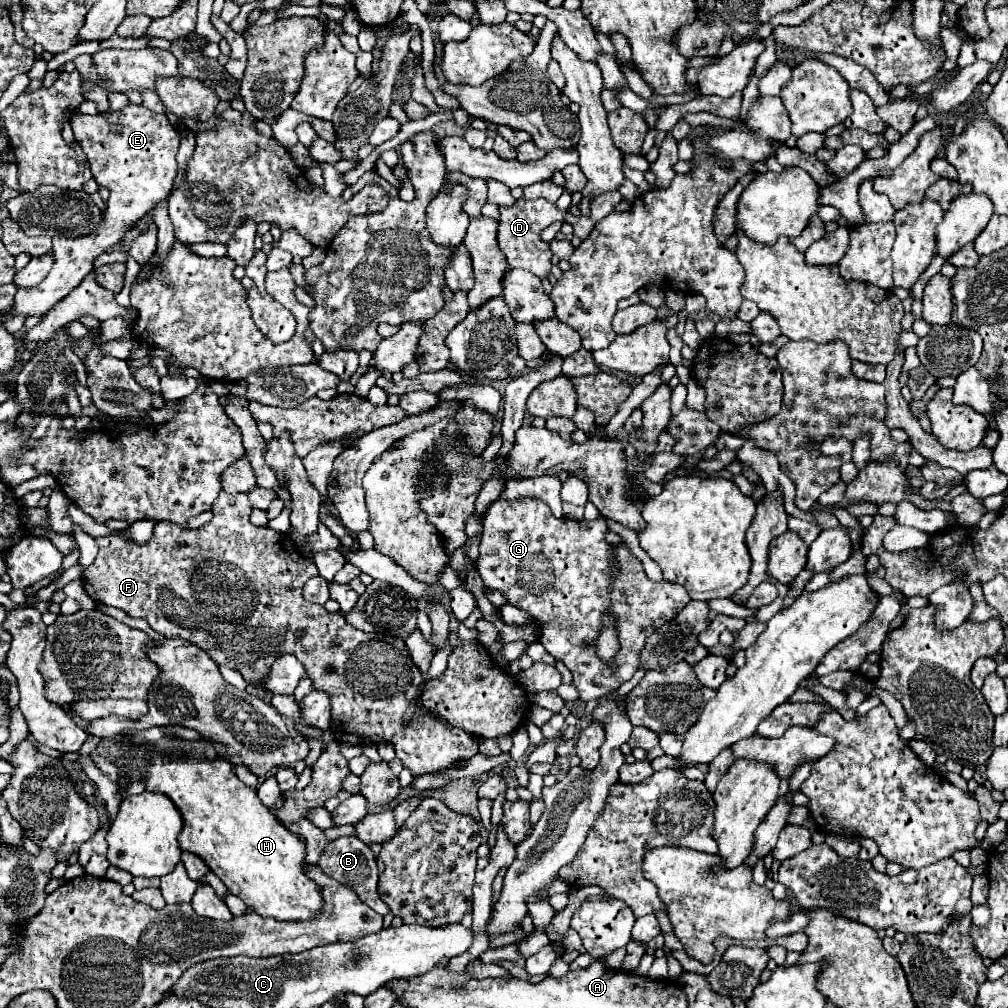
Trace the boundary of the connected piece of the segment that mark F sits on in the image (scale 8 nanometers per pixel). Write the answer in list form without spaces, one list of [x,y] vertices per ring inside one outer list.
[[[220,491],[210,511],[214,515],[212,521],[194,531],[168,521],[156,523],[152,539],[144,545],[124,539],[120,531],[98,537],[96,543],[100,551],[94,563],[82,573],[86,593],[94,601],[122,609],[130,617],[146,619],[154,631],[166,637],[188,639],[204,649],[218,665],[240,671],[242,677],[256,687],[264,683],[262,675],[270,671],[274,657],[280,653],[296,655],[314,681],[314,689],[330,695],[330,731],[334,733],[334,741],[348,745],[362,745],[366,739],[372,739],[372,743],[388,741],[394,745],[396,757],[410,769],[412,777],[446,771],[478,753],[478,739],[432,717],[422,707],[416,711],[410,725],[402,725],[402,715],[412,705],[418,695],[418,685],[422,683],[422,673],[412,663],[402,639],[358,631],[344,623],[344,613],[328,613],[322,605],[304,601],[302,587],[310,577],[318,575],[316,565],[300,555],[288,535],[270,527],[254,527],[248,521],[252,507],[246,493],[228,495]]]

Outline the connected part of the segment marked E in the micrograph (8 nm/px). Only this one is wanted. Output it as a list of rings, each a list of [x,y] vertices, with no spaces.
[[[132,103],[124,111],[112,111],[110,115],[78,113],[76,119],[72,119],[72,131],[90,161],[90,169],[96,183],[110,191],[108,209],[94,233],[78,239],[64,239],[64,237],[52,239],[54,241],[52,271],[36,287],[30,289],[18,287],[16,303],[10,309],[10,313],[4,315],[2,319],[14,315],[44,315],[48,309],[52,309],[60,299],[72,293],[80,285],[80,281],[92,271],[94,259],[108,247],[114,247],[118,239],[124,235],[126,227],[134,227],[134,223],[140,221],[154,207],[154,203],[166,199],[172,189],[178,171],[176,151],[180,135],[168,123],[164,113],[160,115],[146,109],[144,105],[132,105]]]

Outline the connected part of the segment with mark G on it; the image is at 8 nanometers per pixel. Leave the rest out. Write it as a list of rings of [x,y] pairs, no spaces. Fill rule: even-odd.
[[[498,499],[488,507],[484,515],[480,557],[476,561],[476,571],[488,589],[502,591],[512,605],[528,611],[536,619],[540,627],[538,641],[554,659],[562,661],[572,671],[574,685],[582,701],[606,697],[608,693],[614,693],[622,683],[630,681],[640,665],[640,647],[644,647],[644,637],[648,637],[664,623],[672,621],[690,601],[684,587],[666,581],[660,583],[650,581],[644,573],[642,563],[632,555],[632,551],[624,543],[616,547],[606,543],[604,541],[606,533],[608,527],[604,517],[598,517],[596,521],[572,521],[566,517],[554,519],[546,503],[540,503],[538,499],[512,499],[512,501]],[[610,555],[614,555],[614,559],[620,563],[616,581],[610,579],[612,575]],[[610,607],[616,613],[614,615],[618,623],[616,629],[620,635],[620,651],[616,655],[614,669],[604,665],[594,653],[594,643],[600,633],[600,615],[604,611],[610,611]]]

